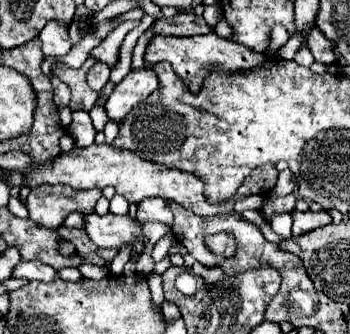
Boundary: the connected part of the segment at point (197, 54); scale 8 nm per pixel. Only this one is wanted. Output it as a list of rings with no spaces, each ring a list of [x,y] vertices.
[[[214,32],[192,37],[160,36],[158,34],[158,36],[152,36],[152,40],[146,48],[146,54],[144,54],[144,62],[158,64],[162,60],[170,62],[174,72],[192,88],[192,92],[196,92],[196,88],[200,88],[200,80],[204,80],[204,72],[208,72],[208,68],[212,64],[220,64],[224,70],[238,72],[240,68],[254,68],[256,64],[262,64],[266,60],[266,56],[258,54],[258,52],[250,52],[242,44],[236,44],[234,40],[222,38]]]

